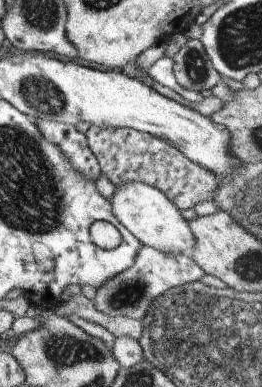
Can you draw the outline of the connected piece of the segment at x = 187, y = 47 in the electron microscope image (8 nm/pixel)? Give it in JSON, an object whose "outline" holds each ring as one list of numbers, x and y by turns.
{"outline":[[189,39,172,56,172,73,177,84,186,90,204,93,215,86,220,74,211,66,211,62,200,39]]}

